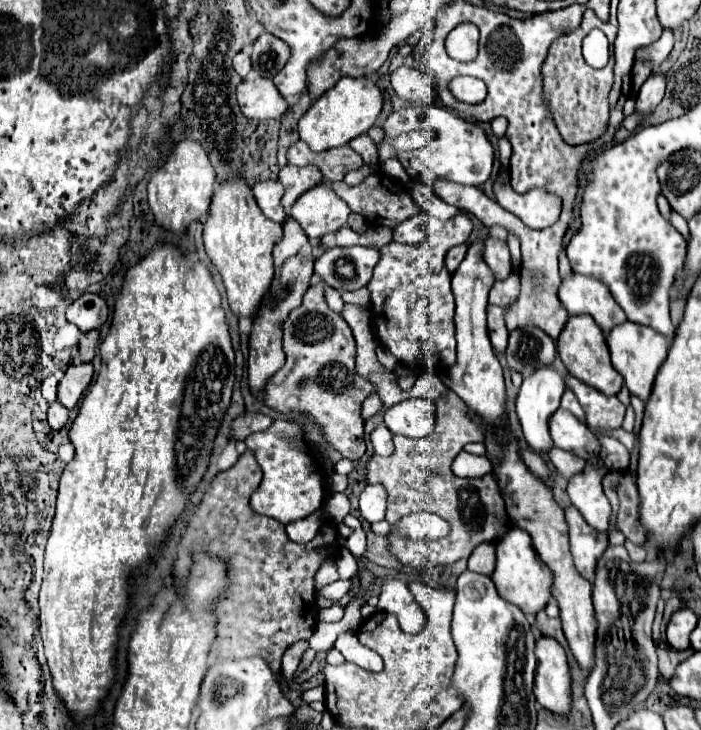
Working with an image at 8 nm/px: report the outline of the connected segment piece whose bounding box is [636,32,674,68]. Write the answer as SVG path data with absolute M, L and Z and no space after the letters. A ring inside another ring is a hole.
M664 32L658 42L648 44L648 46L642 46L636 52L636 60L648 62L652 68L656 68L656 66L660 66L668 58L672 46L674 46L674 34L672 32Z

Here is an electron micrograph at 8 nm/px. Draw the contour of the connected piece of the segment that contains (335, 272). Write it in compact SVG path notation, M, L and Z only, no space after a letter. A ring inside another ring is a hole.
M346 246L346 248L328 248L314 264L314 272L324 278L324 282L340 292L344 290L358 290L366 286L366 282L372 278L372 270L378 262L378 250L366 248L366 246Z

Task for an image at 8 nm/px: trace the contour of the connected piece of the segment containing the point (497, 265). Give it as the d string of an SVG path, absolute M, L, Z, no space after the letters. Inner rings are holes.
M488 236L484 240L482 256L484 256L484 262L494 270L498 280L504 280L506 276L510 276L512 260L510 260L510 252L508 252L508 244L506 242Z

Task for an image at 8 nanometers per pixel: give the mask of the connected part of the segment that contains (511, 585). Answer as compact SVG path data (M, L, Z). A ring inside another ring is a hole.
M512 524L510 530L504 534L504 538L496 544L496 568L492 572L492 580L498 586L498 592L508 602L514 602L522 612L536 614L550 600L550 586L552 586L550 568L538 558L530 534L518 528L516 524Z

